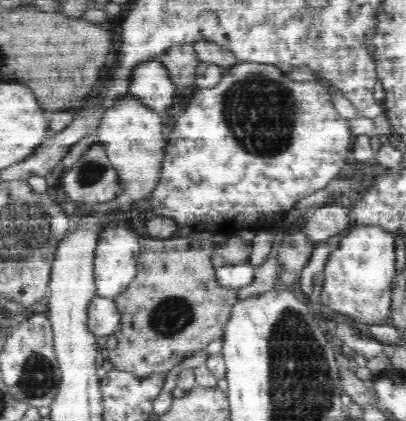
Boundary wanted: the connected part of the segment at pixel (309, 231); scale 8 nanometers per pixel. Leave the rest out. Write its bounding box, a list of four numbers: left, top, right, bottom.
[303,202,350,245]

